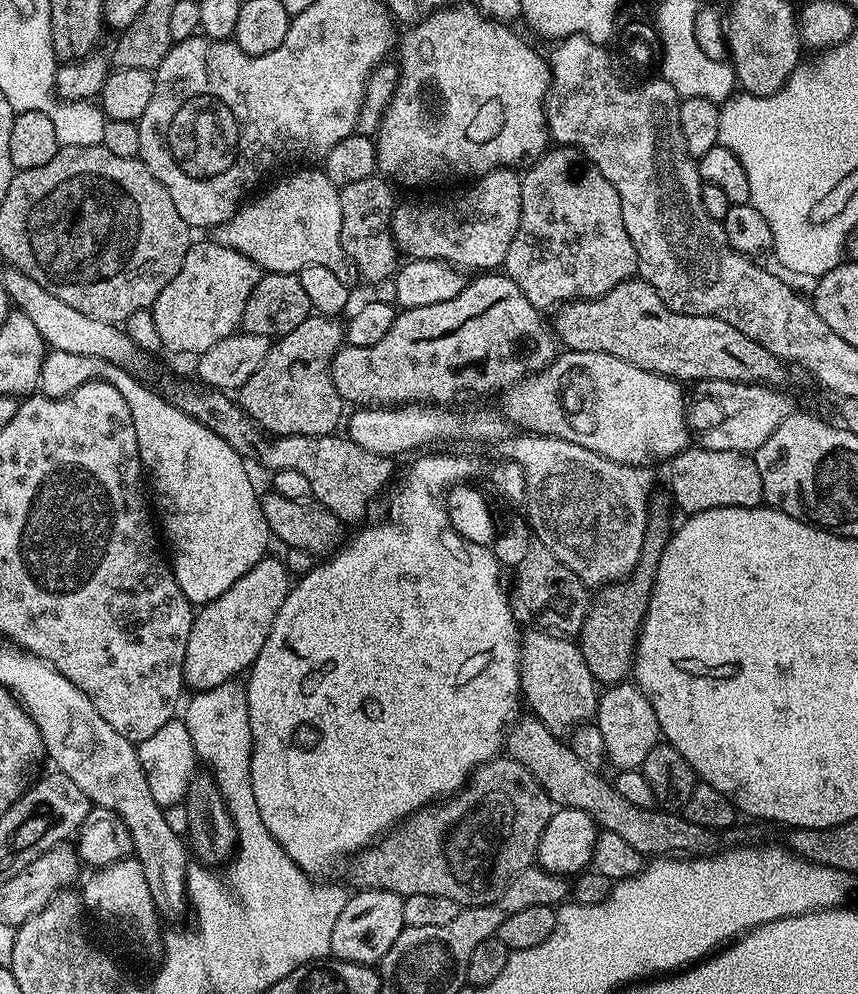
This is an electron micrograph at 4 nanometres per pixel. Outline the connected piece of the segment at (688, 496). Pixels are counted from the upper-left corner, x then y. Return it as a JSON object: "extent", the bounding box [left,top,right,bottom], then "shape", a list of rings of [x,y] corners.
{"extent":[667,446,764,514],"shape":[[[689,446],[672,457],[667,468],[671,497],[684,514],[726,507],[759,508],[764,504],[762,474],[758,474],[755,459],[747,452]]]}

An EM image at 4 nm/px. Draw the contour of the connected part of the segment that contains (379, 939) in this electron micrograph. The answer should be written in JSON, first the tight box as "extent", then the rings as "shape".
{"extent":[330,888,406,965],"shape":[[[377,888],[357,891],[349,895],[342,914],[334,926],[334,935],[330,938],[331,955],[338,960],[355,964],[379,965],[380,959],[394,946],[398,934],[406,927],[404,923],[404,897],[396,892],[387,892]]]}

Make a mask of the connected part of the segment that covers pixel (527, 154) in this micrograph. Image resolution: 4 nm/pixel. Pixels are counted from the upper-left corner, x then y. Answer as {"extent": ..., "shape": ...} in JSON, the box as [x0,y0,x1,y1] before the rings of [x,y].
{"extent":[375,3,552,184],"shape":[[[453,3],[447,8],[438,10],[432,16],[427,16],[419,24],[413,24],[407,29],[408,32],[399,37],[398,52],[400,48],[400,60],[398,69],[400,80],[396,83],[396,89],[392,95],[390,106],[380,123],[380,130],[375,137],[376,141],[376,162],[379,171],[385,177],[397,180],[400,184],[428,184],[439,176],[472,176],[468,178],[479,178],[496,168],[505,166],[517,166],[516,164],[531,165],[540,159],[550,147],[548,134],[548,113],[546,101],[552,86],[552,69],[548,67],[548,61],[542,55],[539,56],[518,33],[515,27],[504,22],[497,22],[484,15],[475,3],[468,4]]]}

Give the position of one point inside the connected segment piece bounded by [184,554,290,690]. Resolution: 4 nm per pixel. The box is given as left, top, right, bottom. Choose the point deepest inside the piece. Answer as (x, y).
(227, 635)

